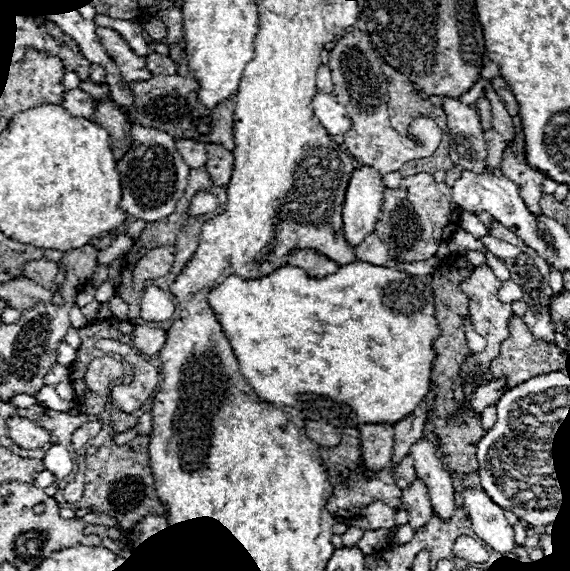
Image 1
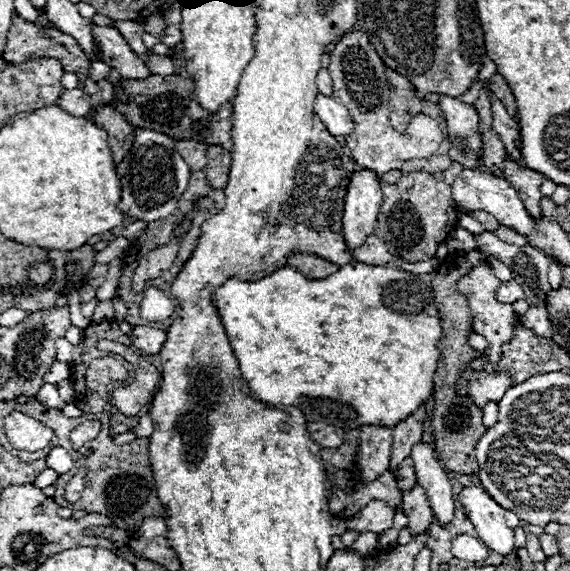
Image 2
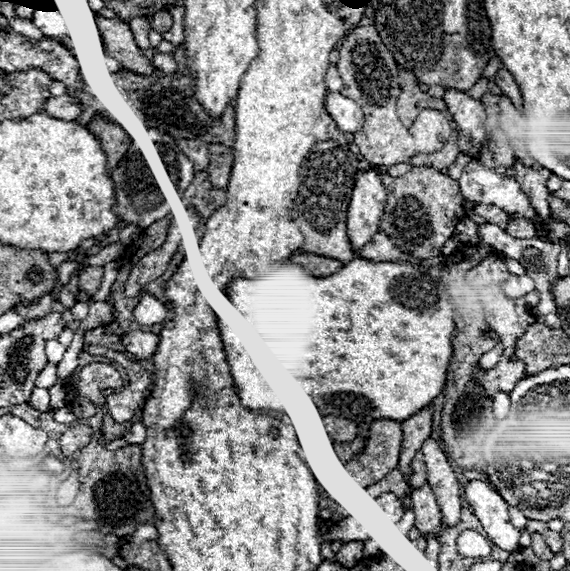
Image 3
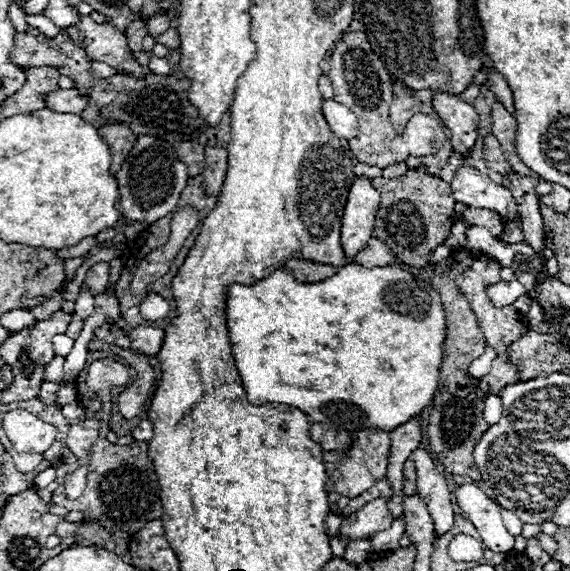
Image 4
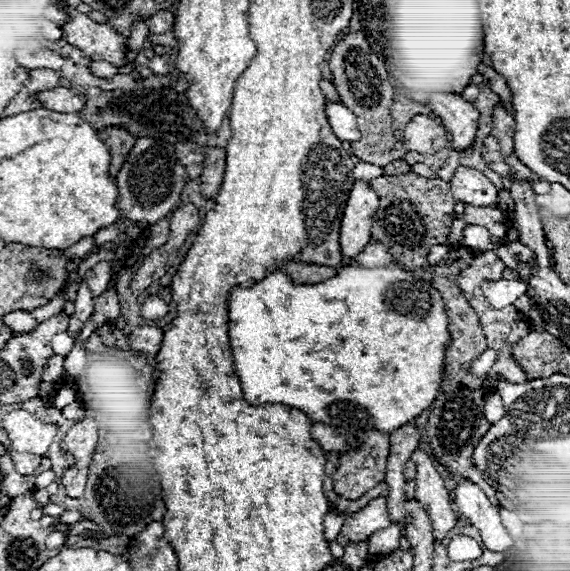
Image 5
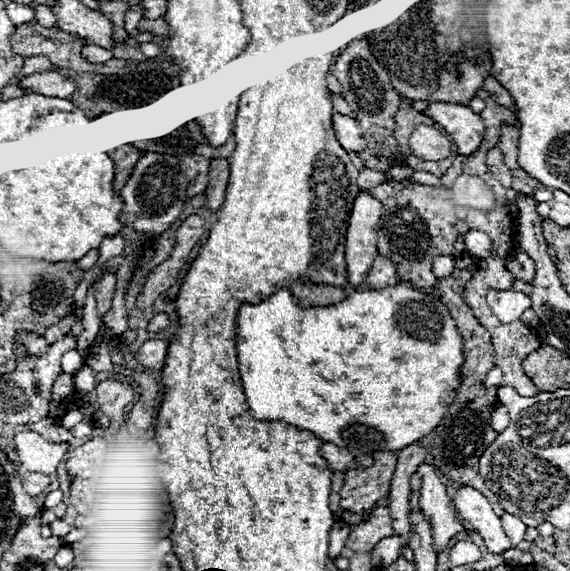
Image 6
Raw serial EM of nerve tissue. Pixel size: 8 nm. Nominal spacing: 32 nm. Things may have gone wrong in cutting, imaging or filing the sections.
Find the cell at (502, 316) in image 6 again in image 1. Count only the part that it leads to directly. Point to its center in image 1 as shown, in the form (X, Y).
(509, 293)

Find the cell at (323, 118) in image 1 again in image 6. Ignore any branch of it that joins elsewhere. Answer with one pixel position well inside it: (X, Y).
(349, 131)

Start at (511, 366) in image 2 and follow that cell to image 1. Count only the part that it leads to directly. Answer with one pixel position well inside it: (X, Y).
(522, 356)

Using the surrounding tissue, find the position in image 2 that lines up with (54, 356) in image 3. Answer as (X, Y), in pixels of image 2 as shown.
(62, 351)

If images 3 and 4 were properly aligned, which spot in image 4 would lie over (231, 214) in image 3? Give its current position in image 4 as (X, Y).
(227, 217)

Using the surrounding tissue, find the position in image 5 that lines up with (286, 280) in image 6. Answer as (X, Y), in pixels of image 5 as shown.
(278, 264)

